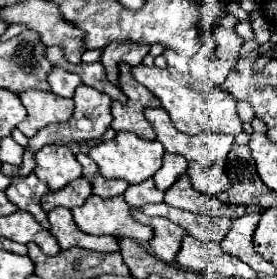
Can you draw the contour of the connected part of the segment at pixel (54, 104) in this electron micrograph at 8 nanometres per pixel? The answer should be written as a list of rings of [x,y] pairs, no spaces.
[[[22,92],[20,94],[22,104],[28,110],[28,116],[24,122],[18,124],[18,130],[26,136],[32,138],[40,128],[56,122],[66,122],[70,120],[74,112],[74,102],[54,96],[52,92]]]

